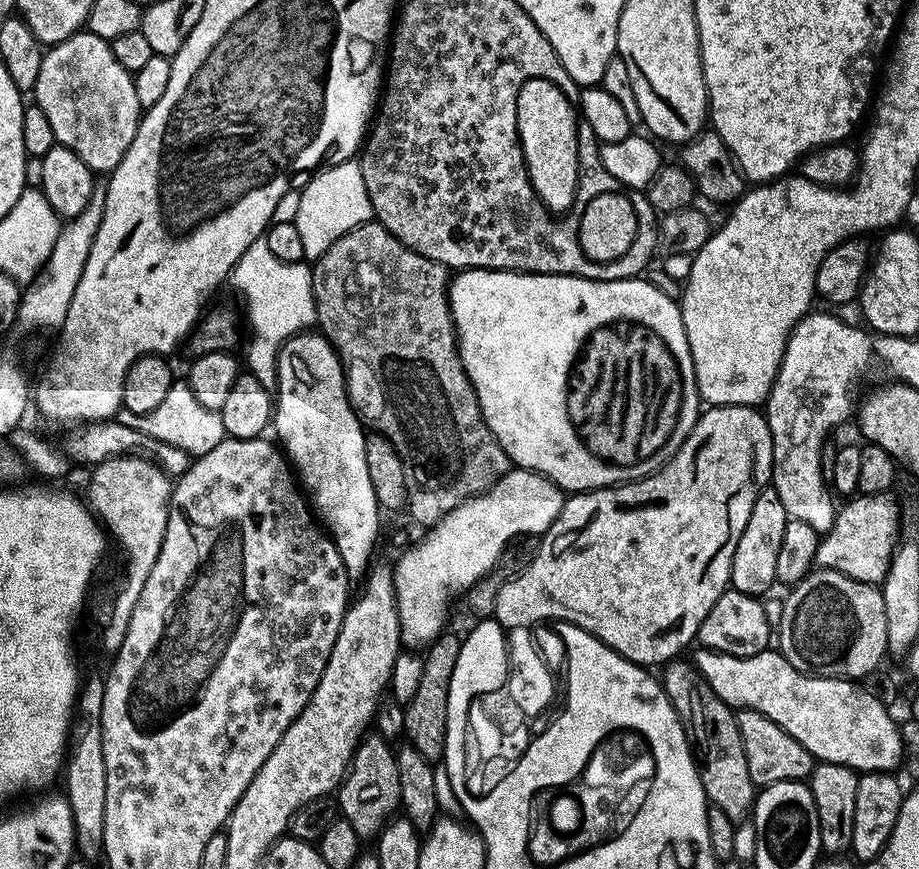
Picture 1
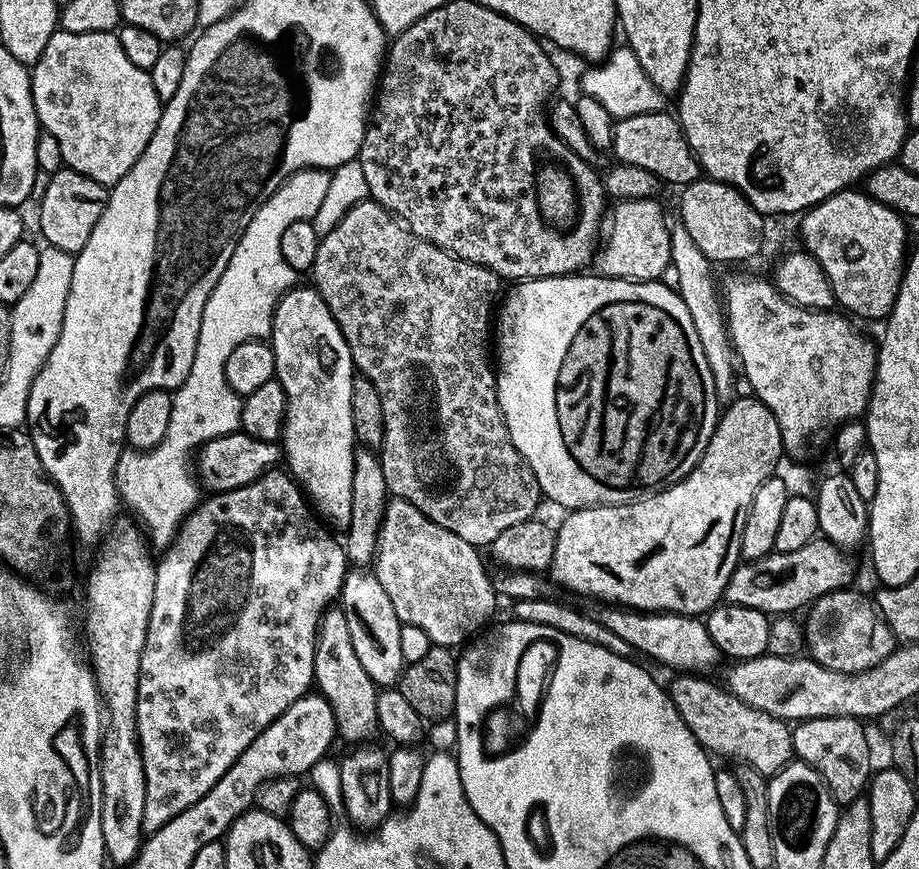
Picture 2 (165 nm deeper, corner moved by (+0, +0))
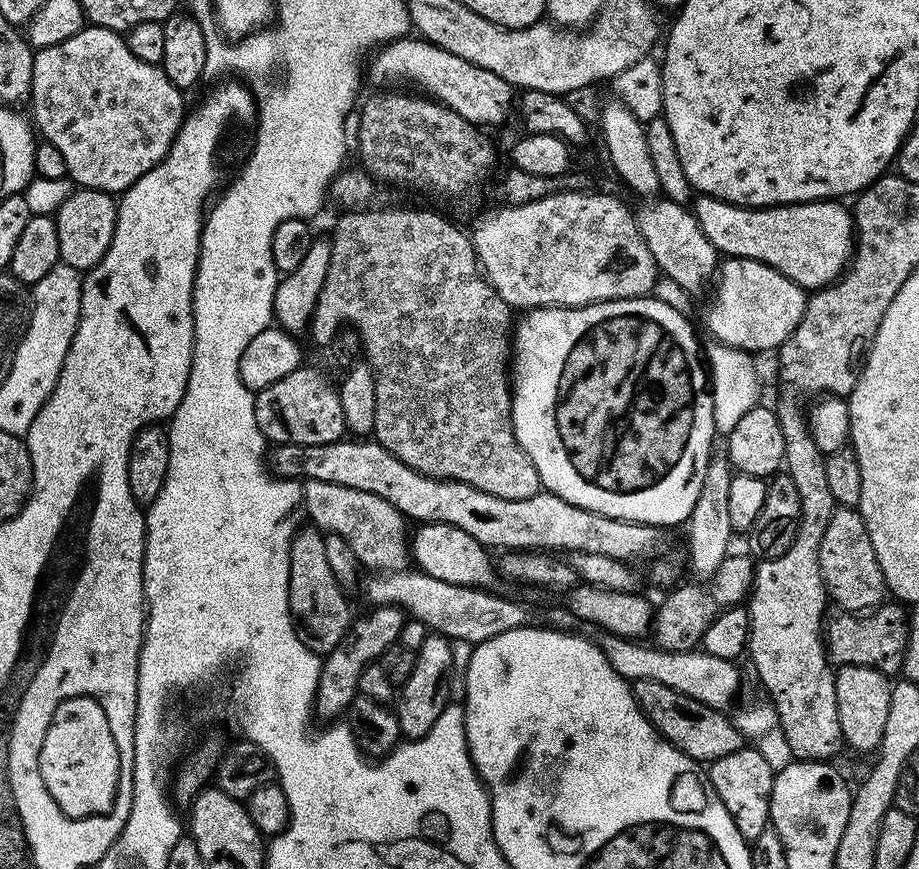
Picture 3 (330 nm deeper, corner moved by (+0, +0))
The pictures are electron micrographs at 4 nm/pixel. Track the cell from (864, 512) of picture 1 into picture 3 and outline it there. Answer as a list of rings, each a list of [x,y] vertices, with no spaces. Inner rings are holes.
[[[751,555],[725,556],[723,562],[714,570],[711,578],[699,584],[684,584],[681,588],[673,587],[668,597],[655,609],[650,640],[662,651],[680,652],[695,649],[703,641],[704,631],[714,622],[719,612],[727,608],[740,606],[752,591],[754,560]],[[699,586],[701,588],[699,588]],[[676,588],[676,589],[675,589]]]

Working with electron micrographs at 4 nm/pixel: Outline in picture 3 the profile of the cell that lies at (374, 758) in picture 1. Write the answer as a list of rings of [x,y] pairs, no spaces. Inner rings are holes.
[[[301,527],[292,537],[290,546],[290,582],[288,583],[288,608],[292,611],[292,623],[296,625],[298,638],[317,654],[335,650],[338,642],[348,633],[350,615],[345,590],[326,562],[324,537],[315,527]]]

